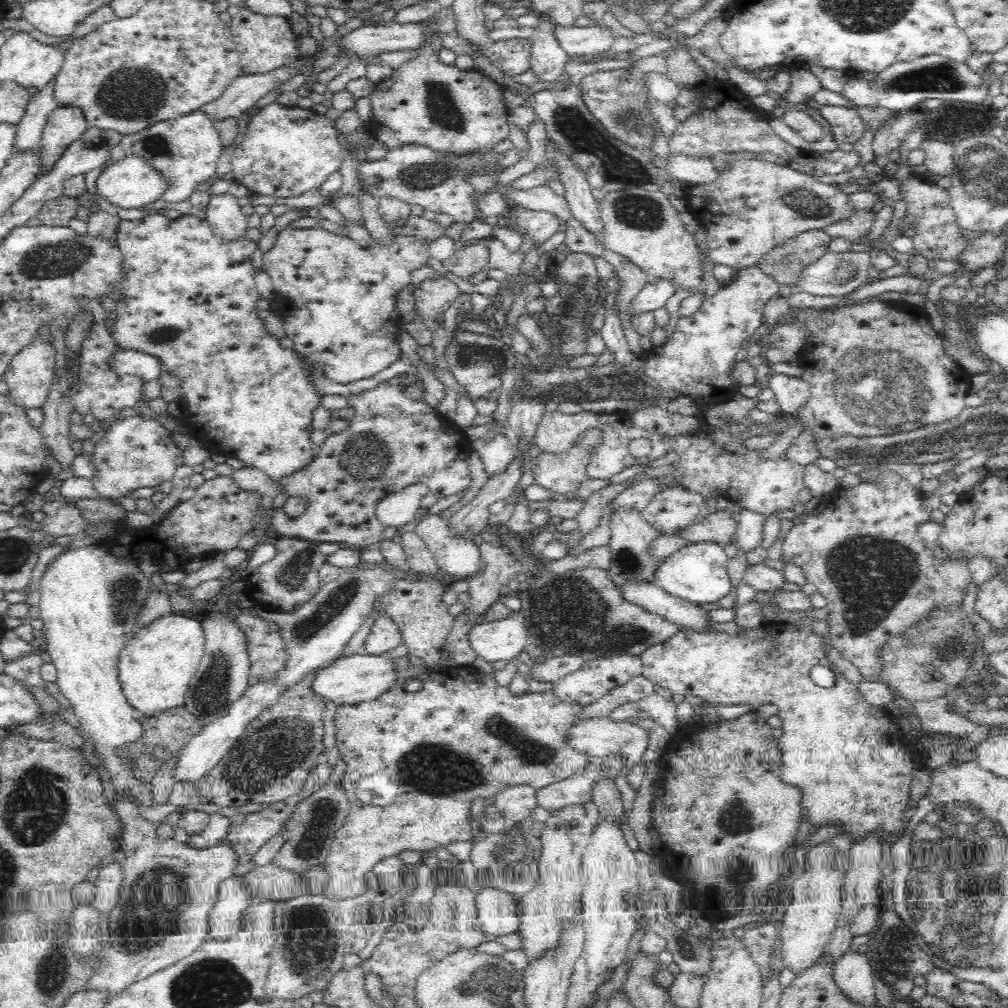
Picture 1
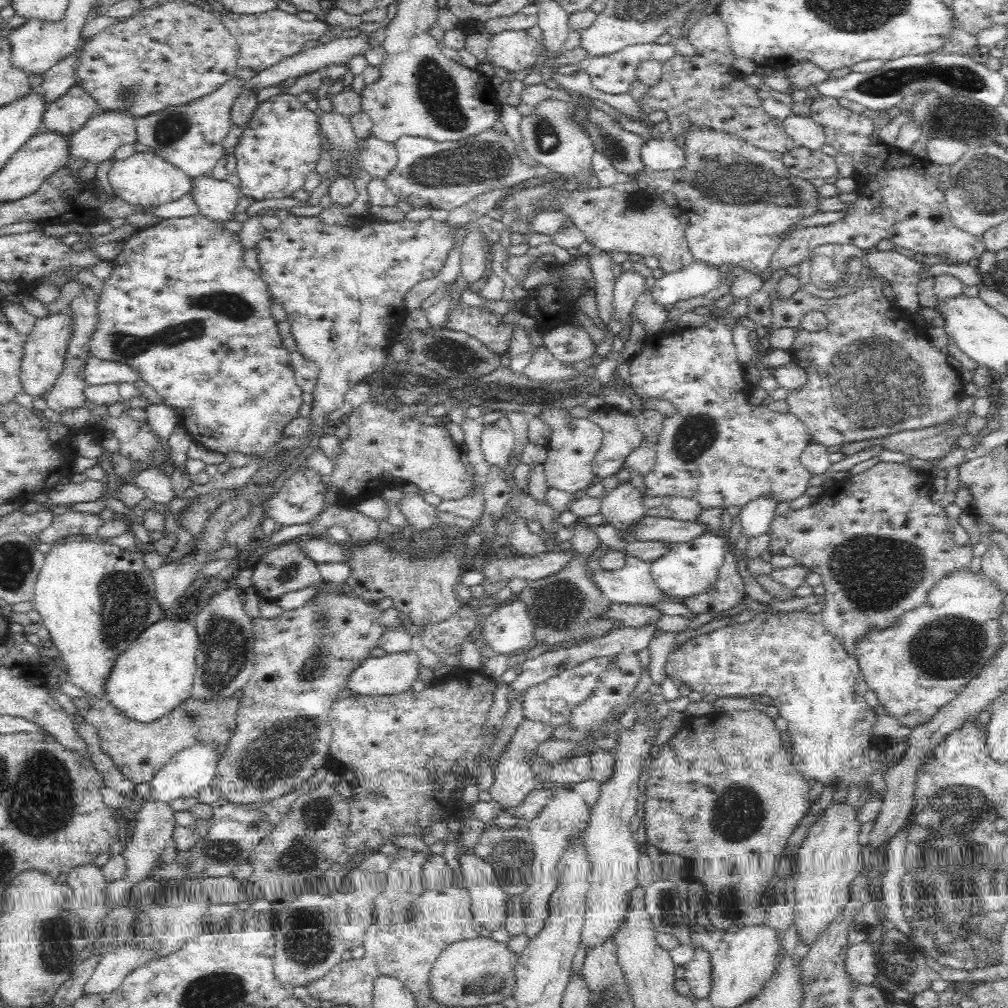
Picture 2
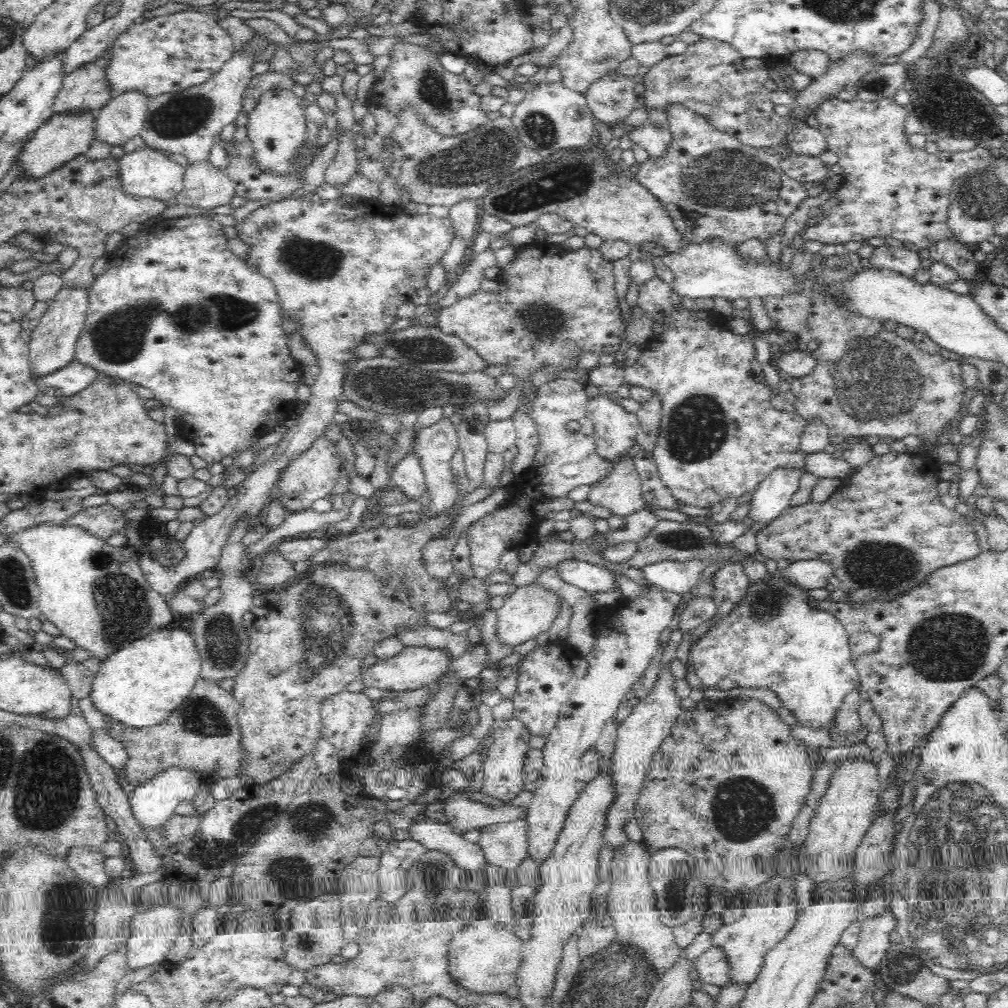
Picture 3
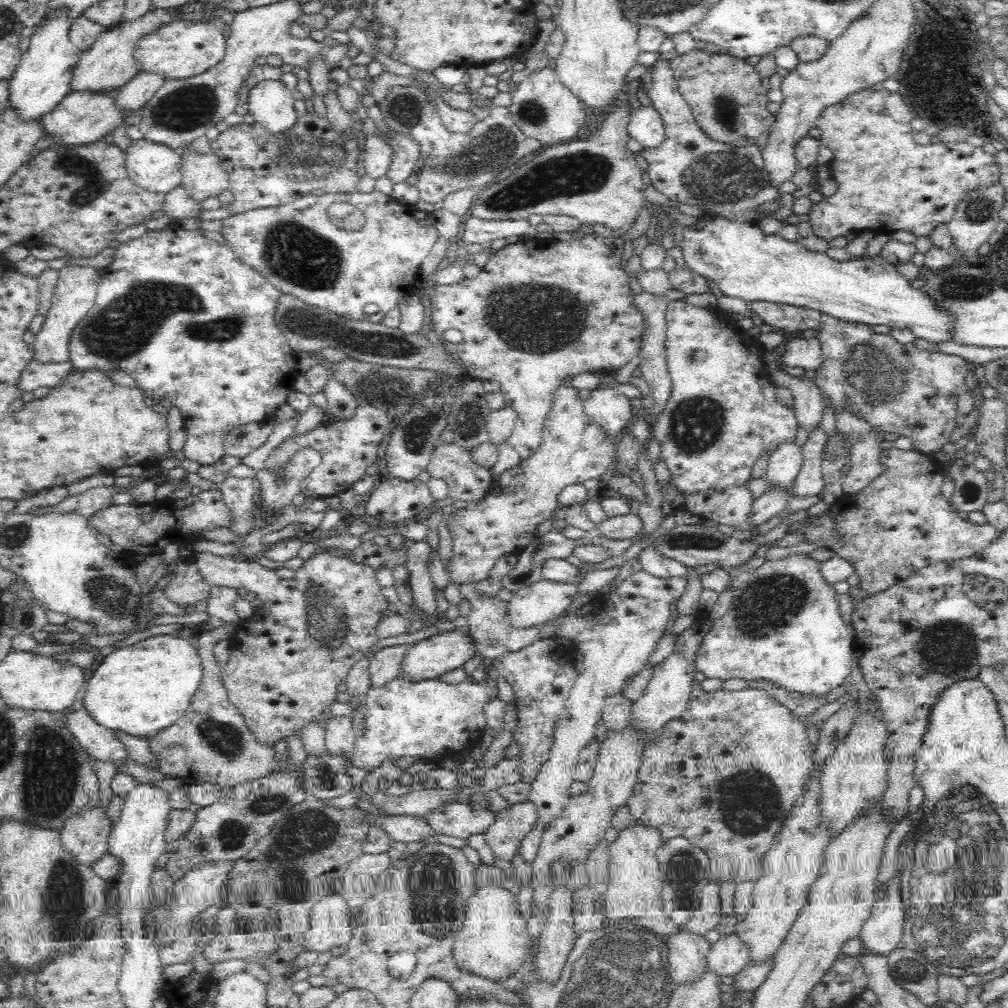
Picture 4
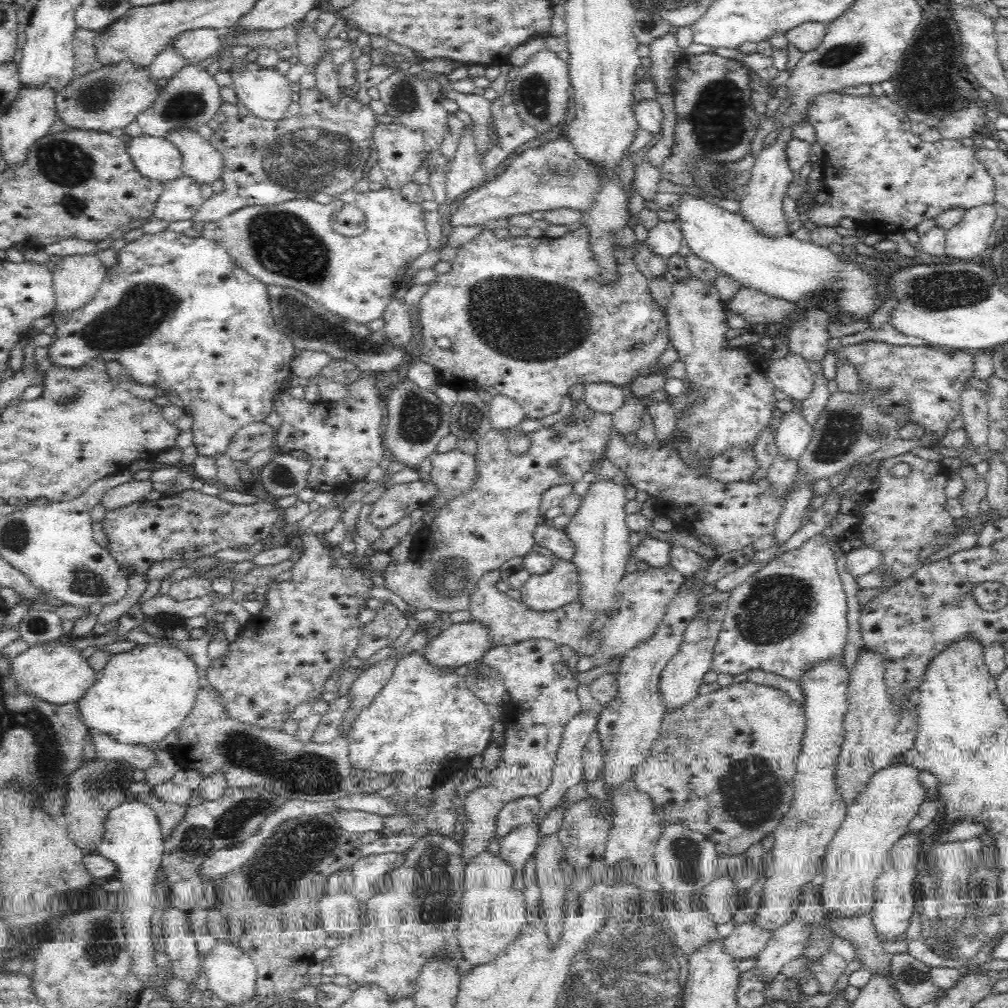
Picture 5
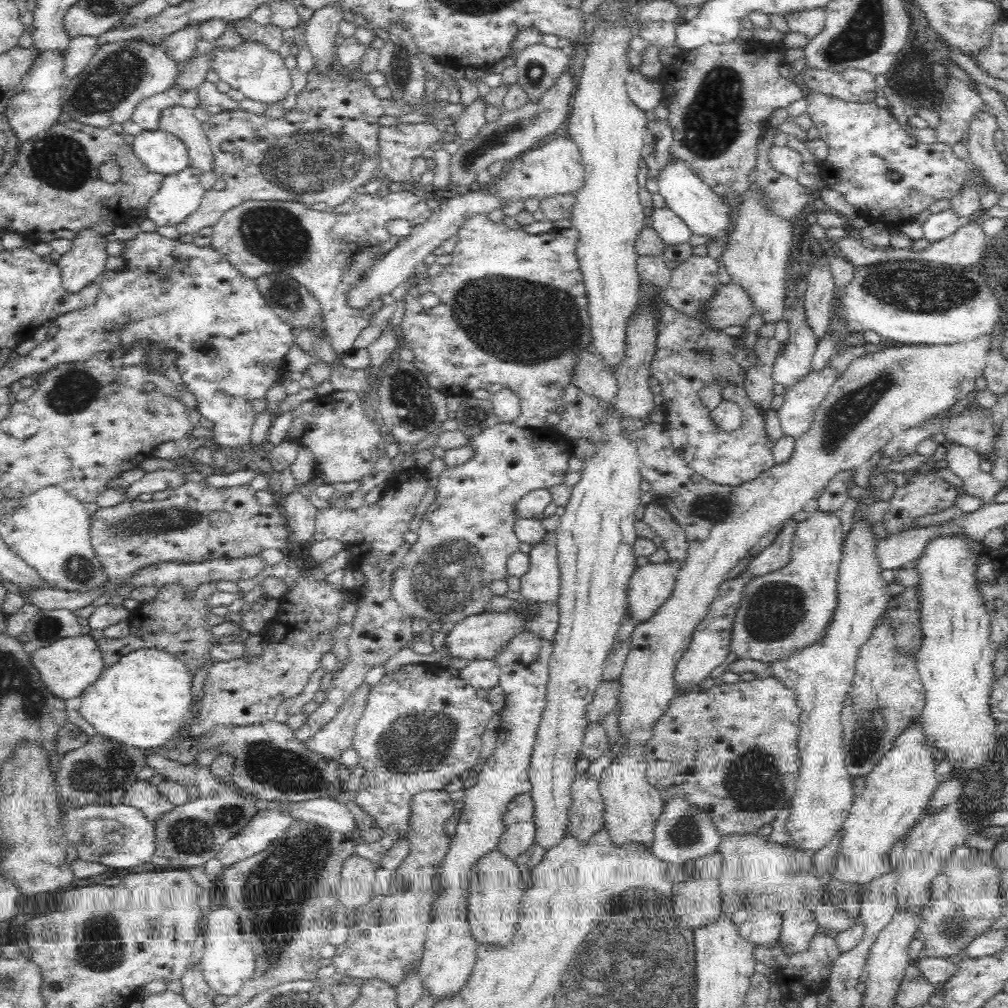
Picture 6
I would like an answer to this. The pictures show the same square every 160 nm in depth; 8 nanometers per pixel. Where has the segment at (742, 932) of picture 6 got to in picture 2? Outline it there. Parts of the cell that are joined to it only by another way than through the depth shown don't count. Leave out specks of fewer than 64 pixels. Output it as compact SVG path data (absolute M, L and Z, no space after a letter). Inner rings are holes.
M702 946L691 948L690 962L685 964L683 978L687 982L688 996L696 1000L702 1000L708 996L711 983L710 954Z

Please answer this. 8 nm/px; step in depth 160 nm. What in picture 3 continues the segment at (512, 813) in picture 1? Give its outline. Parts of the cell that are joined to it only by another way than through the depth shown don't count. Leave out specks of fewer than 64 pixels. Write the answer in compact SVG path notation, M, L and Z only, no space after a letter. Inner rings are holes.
M516 717L504 720L500 724L491 724L489 729L494 729L494 744L488 750L488 756L481 768L484 773L484 784L480 789L494 799L504 802L514 800L526 782L526 756L530 750L530 730Z

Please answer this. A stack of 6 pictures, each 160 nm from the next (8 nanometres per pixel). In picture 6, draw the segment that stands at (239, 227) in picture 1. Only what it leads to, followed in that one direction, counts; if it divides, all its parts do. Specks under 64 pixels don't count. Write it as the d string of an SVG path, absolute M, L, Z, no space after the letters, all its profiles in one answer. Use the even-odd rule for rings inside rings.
M181 106L163 110L162 116L160 116L159 129L174 135L180 142L184 143L188 151L190 168L200 173L214 170L214 153L212 153L207 135L202 131L202 124L194 116L194 110L188 110Z

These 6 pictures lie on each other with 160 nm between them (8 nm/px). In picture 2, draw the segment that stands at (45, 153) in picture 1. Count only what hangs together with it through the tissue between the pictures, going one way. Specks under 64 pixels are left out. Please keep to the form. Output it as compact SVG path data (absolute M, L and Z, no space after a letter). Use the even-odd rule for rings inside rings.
M73 86L62 98L46 106L41 129L62 138L74 135L96 112L96 101L81 88Z

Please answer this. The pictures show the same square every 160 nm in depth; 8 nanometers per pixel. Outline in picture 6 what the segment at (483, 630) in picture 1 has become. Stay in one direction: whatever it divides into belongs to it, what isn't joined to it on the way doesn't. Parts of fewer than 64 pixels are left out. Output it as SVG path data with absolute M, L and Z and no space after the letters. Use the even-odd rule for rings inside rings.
M548 531L548 536L540 544L532 546L528 555L530 570L519 578L519 592L531 603L556 603L560 598L562 571L554 531Z

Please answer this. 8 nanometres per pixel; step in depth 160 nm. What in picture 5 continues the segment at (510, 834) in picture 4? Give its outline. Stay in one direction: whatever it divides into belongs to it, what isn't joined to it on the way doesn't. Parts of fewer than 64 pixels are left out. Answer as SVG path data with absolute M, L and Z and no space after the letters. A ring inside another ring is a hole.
M534 796L506 803L496 816L495 837L500 840L508 836L512 830L533 823L540 806L539 800Z

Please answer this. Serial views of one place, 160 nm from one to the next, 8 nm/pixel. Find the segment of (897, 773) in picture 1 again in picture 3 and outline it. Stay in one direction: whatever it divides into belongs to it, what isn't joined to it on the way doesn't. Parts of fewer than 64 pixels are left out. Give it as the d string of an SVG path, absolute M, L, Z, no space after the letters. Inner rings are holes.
M774 573L774 578L770 582L754 582L750 586L750 592L746 594L746 598L730 615L712 625L708 632L703 634L698 640L690 645L690 661L694 669L694 674L698 676L698 680L702 682L705 689L714 688L714 690L732 690L734 687L738 688L764 688L771 690L780 701L784 708L788 708L792 712L792 716L796 718L798 726L804 728L812 728L812 730L827 730L832 732L838 723L836 723L836 716L844 706L844 698L850 690L860 688L861 680L858 676L855 664L852 660L851 648L849 647L849 636L846 634L843 624L834 615L825 611L816 610L808 605L808 593L802 591L801 588L796 588L787 582L784 582L779 576L779 573Z

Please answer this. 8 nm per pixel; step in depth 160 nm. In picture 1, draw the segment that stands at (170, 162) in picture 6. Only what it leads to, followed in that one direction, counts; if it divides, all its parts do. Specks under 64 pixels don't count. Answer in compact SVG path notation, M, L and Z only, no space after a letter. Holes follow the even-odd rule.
M133 154L126 155L120 162L115 162L100 173L96 180L97 194L106 202L130 210L130 208L147 208L157 205L165 184L162 177L154 172L141 158Z

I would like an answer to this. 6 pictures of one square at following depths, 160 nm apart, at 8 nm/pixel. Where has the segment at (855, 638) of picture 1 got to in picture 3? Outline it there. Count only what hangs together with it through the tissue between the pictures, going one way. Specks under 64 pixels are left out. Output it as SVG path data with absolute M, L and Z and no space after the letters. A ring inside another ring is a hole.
M890 451L884 456L874 455L873 459L862 466L858 466L855 472L843 479L841 485L834 493L826 500L826 502L816 503L808 501L799 506L788 505L769 525L767 528L756 533L756 542L758 551L766 559L769 560L791 560L798 562L799 560L816 559L820 562L827 562L831 566L832 576L836 576L840 580L838 587L844 592L844 603L852 609L857 607L868 607L873 603L893 602L896 598L904 596L908 592L912 592L914 588L922 586L930 574L936 570L946 566L976 558L980 554L979 538L976 535L972 525L968 524L966 517L959 514L954 509L949 509L940 501L940 496L937 493L937 486L940 482L940 462L932 454L931 460L928 458L910 458L907 452L897 453Z

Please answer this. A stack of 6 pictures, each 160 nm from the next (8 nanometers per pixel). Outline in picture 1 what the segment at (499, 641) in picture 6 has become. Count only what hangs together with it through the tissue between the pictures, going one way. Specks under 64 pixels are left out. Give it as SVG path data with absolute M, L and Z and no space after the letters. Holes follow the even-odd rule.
M354 654L343 656L323 669L315 672L315 677L310 685L310 692L324 701L335 705L355 705L375 699L379 694L388 690L395 681L395 666L391 658L382 655L370 656Z

